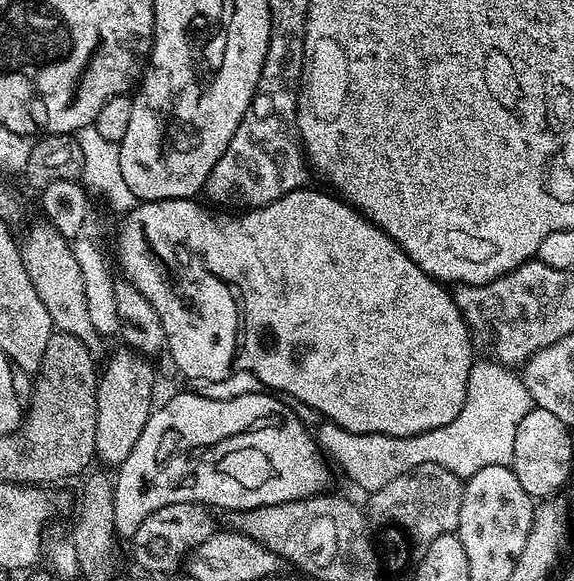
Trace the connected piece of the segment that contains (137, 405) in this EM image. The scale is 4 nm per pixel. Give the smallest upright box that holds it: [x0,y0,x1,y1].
[95,347,155,467]

